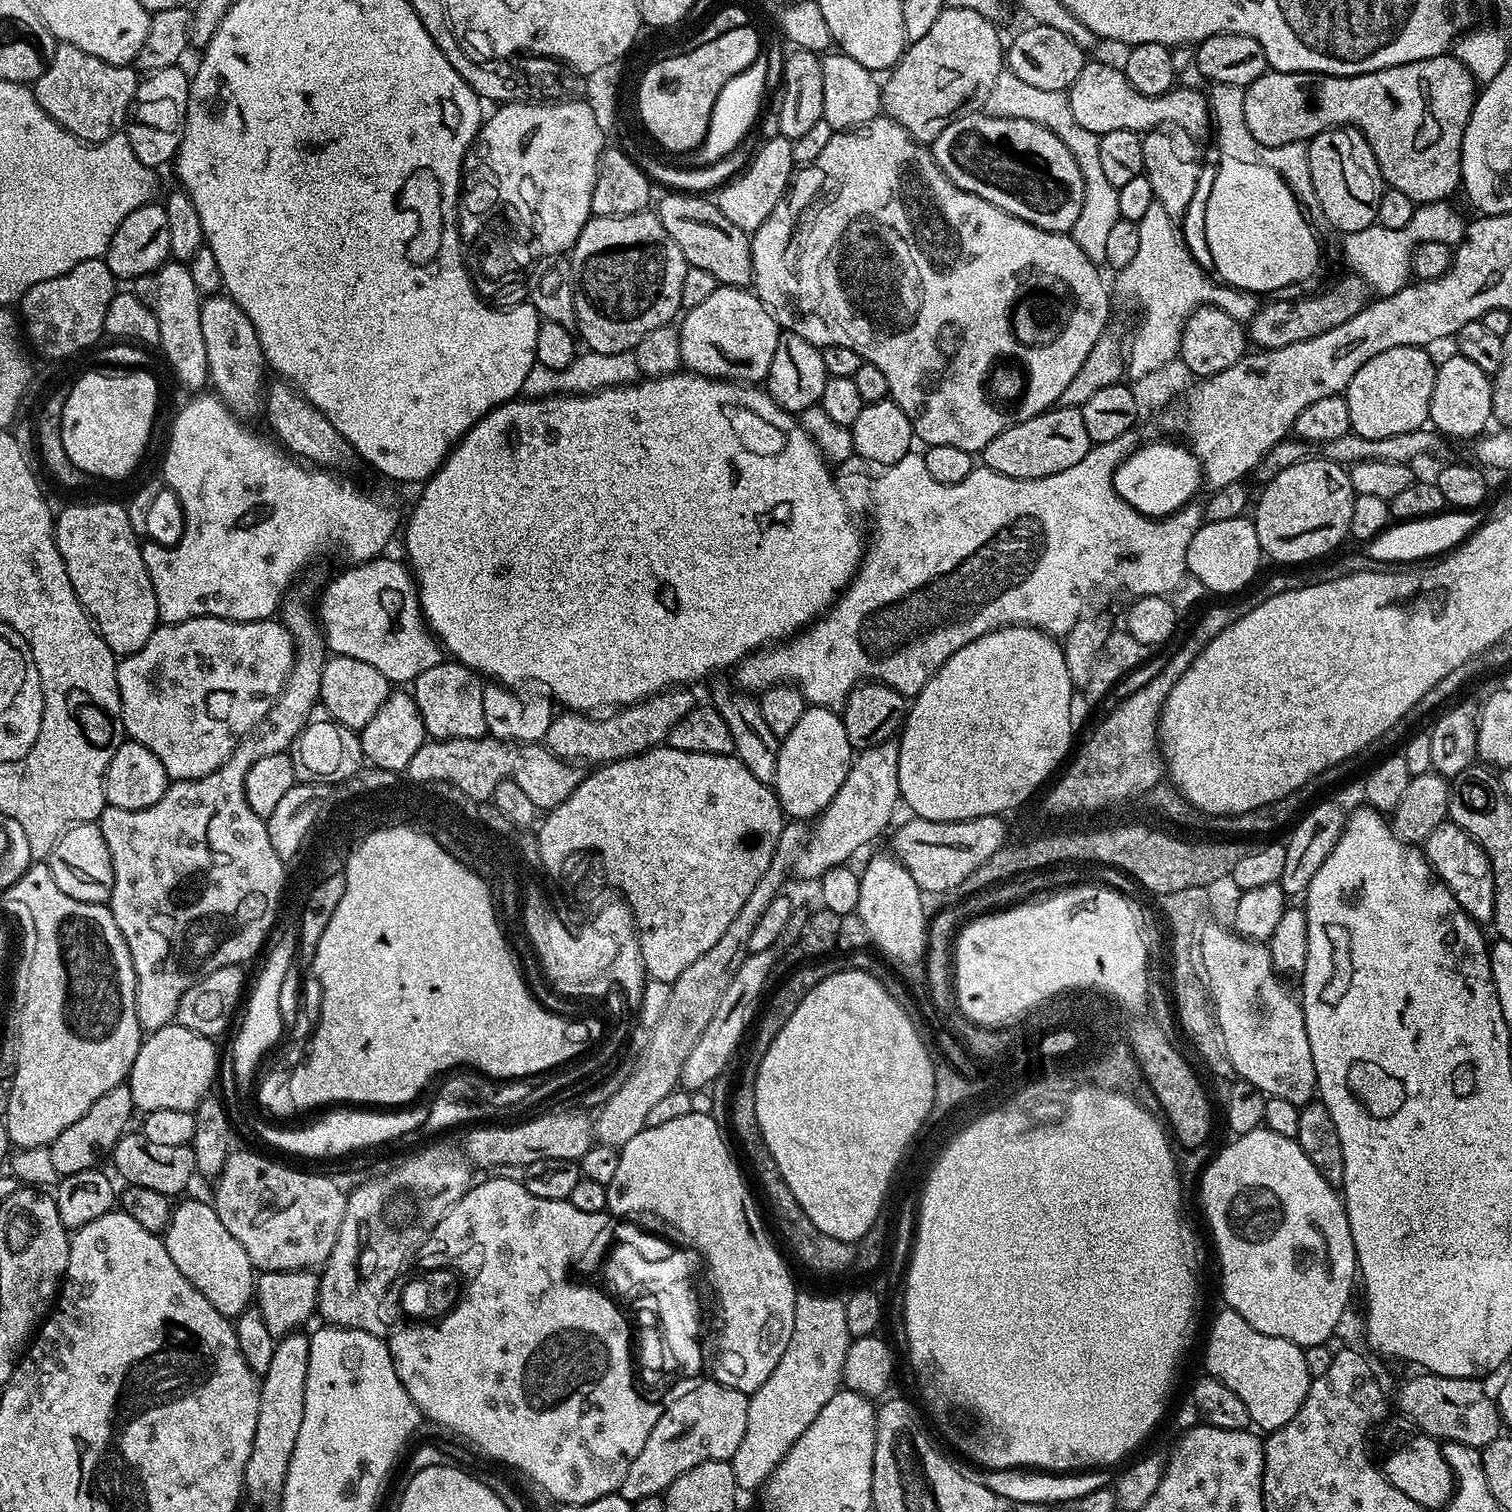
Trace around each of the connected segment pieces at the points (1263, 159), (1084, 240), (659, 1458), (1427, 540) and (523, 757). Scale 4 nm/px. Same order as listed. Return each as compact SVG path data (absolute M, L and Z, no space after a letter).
M1212 84L1210 90L1210 116L1214 121L1214 136L1220 147L1219 155L1235 158L1236 161L1260 163L1272 167L1288 184L1290 190L1299 200L1303 210L1309 217L1322 217L1322 206L1318 202L1318 194L1314 194L1314 182L1310 182L1310 158L1307 143L1284 144L1281 148L1262 146L1250 134L1250 126L1246 126L1244 113L1244 89L1233 84Z
M1002 70L998 74L998 79L994 81L990 94L984 99L982 108L990 116L1007 120L1022 118L1027 123L1036 124L1043 131L1054 133L1056 139L1062 142L1062 146L1070 150L1072 163L1076 164L1080 171L1082 185L1078 219L1074 221L1070 235L1074 242L1078 242L1078 247L1082 254L1086 254L1086 258L1090 258L1098 266L1103 265L1108 232L1114 227L1114 222L1121 220L1118 210L1118 188L1109 182L1105 172L1102 171L1098 151L1100 137L1086 130L1075 120L1074 114L1070 111L1067 92L1042 90L1039 86L1030 86L1023 78L1018 78L1018 74Z
M705 1380L705 1384L697 1388L689 1387L676 1402L665 1407L654 1430L650 1430L650 1438L646 1438L646 1446L642 1446L638 1458L630 1462L626 1478L622 1478L618 1495L623 1500L631 1502L638 1498L661 1495L668 1489L670 1482L678 1478L678 1474L694 1470L698 1462L731 1461L746 1434L750 1396L742 1390L722 1386L717 1380Z
M1445 510L1426 519L1399 521L1388 525L1383 532L1369 541L1366 546L1368 556L1394 565L1404 562L1422 562L1430 560L1458 548L1476 531L1482 522L1481 513L1476 510Z
M491 738L471 740L434 740L429 739L410 758L406 769L413 785L448 784L460 793L461 797L472 799L472 802L491 801L494 786L503 780L513 780L522 791L530 797L530 802L538 810L557 808L579 786L582 776L576 773L571 763L560 760L548 751L543 743L522 744L505 742Z

